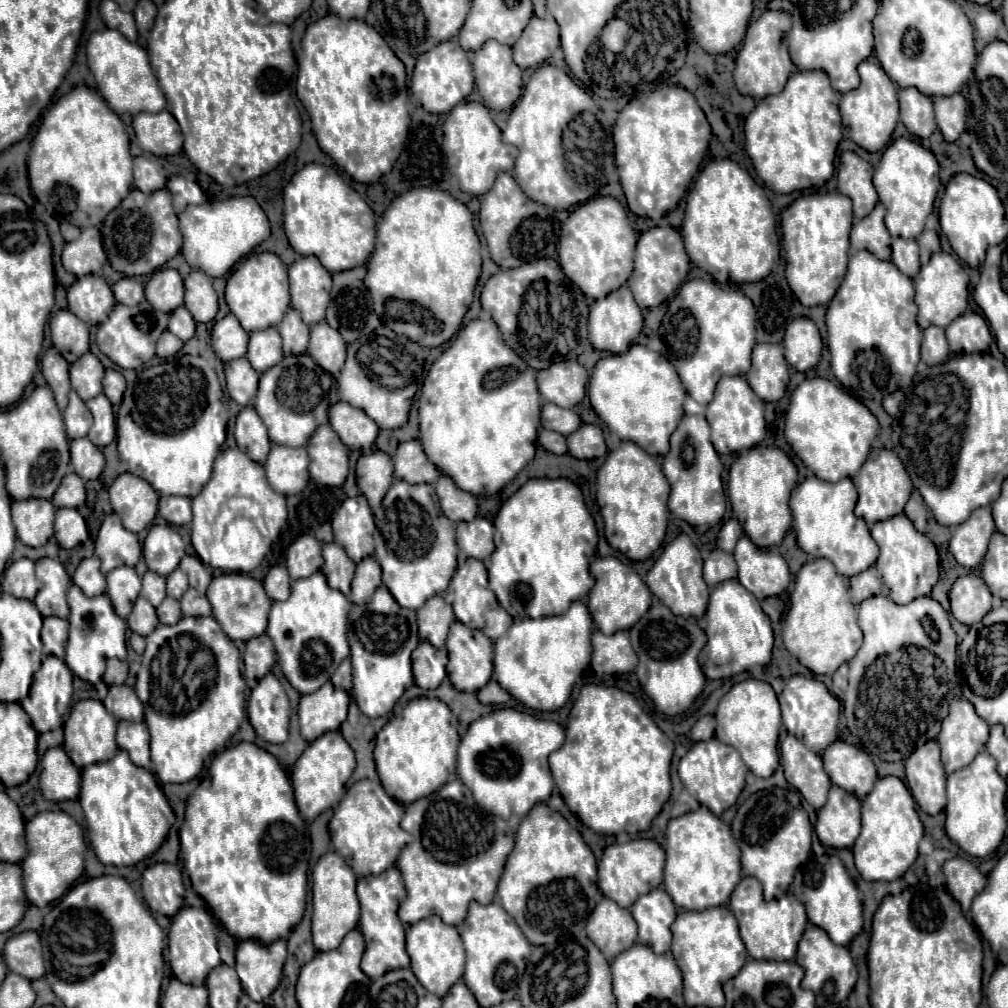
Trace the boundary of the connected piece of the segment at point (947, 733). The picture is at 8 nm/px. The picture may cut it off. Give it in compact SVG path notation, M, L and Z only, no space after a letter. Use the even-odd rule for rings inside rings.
M956 699L936 741L942 749L942 765L946 773L958 771L972 763L972 759L986 747L988 723L976 715L968 699Z

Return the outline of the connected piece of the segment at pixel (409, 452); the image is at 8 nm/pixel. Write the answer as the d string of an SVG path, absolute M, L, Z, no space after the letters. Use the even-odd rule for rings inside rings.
M404 441L394 455L394 477L406 483L434 483L440 471L424 455L420 441Z

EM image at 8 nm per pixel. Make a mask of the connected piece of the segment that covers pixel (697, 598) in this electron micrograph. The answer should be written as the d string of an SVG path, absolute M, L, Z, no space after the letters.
M678 535L672 543L668 543L654 563L654 567L648 571L646 585L650 591L674 613L680 617L704 617L704 607L708 605L708 585L702 579L702 557L696 545L690 541L688 535Z

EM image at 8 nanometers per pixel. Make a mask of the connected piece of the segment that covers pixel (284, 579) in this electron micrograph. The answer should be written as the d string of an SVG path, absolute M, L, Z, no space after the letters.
M276 565L264 579L264 589L272 601L284 601L290 595L290 577L284 565Z

